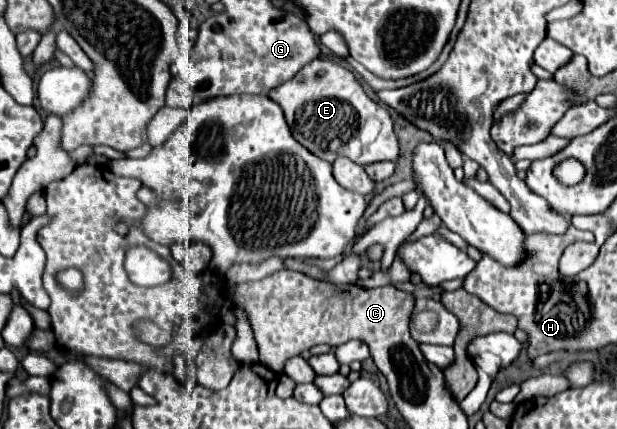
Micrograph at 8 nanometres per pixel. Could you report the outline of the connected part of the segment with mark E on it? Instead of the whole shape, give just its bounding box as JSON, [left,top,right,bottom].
[268,60,398,166]

